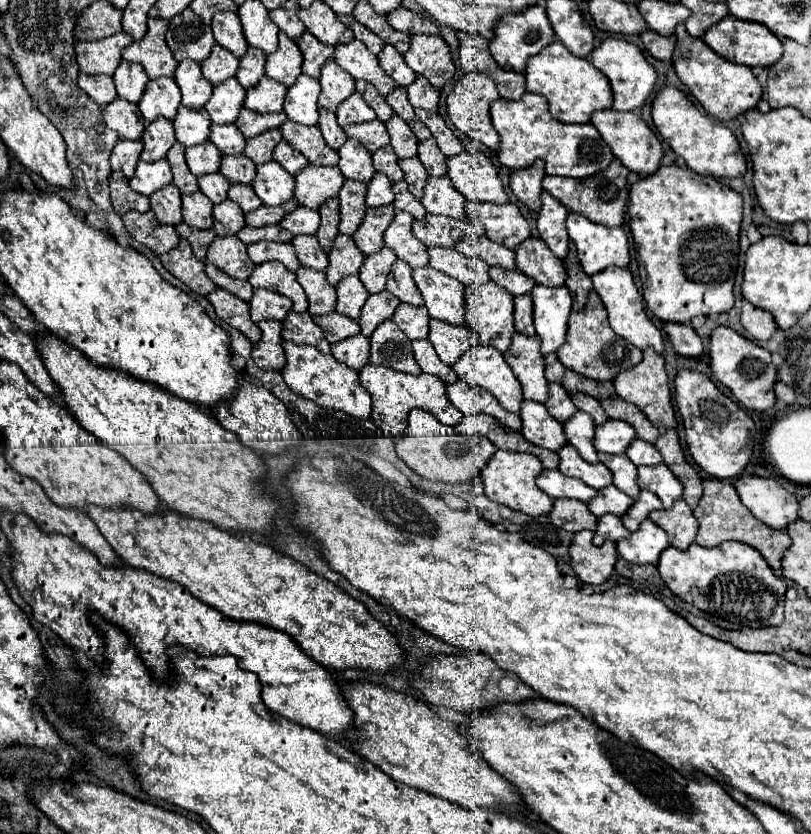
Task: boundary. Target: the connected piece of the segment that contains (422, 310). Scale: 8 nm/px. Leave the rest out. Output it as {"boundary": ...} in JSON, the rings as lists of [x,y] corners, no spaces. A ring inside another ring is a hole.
{"boundary":[[[402,303],[396,313],[392,315],[392,321],[400,325],[400,329],[406,333],[408,339],[426,339],[428,337],[428,309],[426,307],[412,307],[408,303]]]}

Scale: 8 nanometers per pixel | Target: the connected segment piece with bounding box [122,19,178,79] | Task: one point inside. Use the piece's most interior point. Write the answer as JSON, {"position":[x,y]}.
{"position":[152,53]}

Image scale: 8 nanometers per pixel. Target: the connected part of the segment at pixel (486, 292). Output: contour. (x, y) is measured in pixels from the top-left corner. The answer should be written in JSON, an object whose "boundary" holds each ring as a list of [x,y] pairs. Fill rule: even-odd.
{"boundary":[[[494,281],[464,289],[466,315],[468,321],[474,321],[474,325],[478,325],[480,343],[494,347],[500,353],[510,347],[510,341],[516,333],[512,301],[514,297]]]}

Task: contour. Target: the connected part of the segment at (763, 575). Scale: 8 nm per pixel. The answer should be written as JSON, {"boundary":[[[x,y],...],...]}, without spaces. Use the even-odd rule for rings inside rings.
{"boundary":[[[728,541],[728,543],[720,543],[712,549],[692,543],[686,551],[678,551],[676,547],[668,547],[660,555],[658,571],[674,595],[678,595],[682,601],[686,601],[686,603],[690,603],[690,605],[698,607],[700,611],[710,613],[714,617],[720,617],[720,619],[726,619],[730,623],[744,625],[744,627],[778,627],[784,621],[786,581],[776,577],[774,571],[770,569],[770,565],[762,559],[762,555],[746,543]]]}

